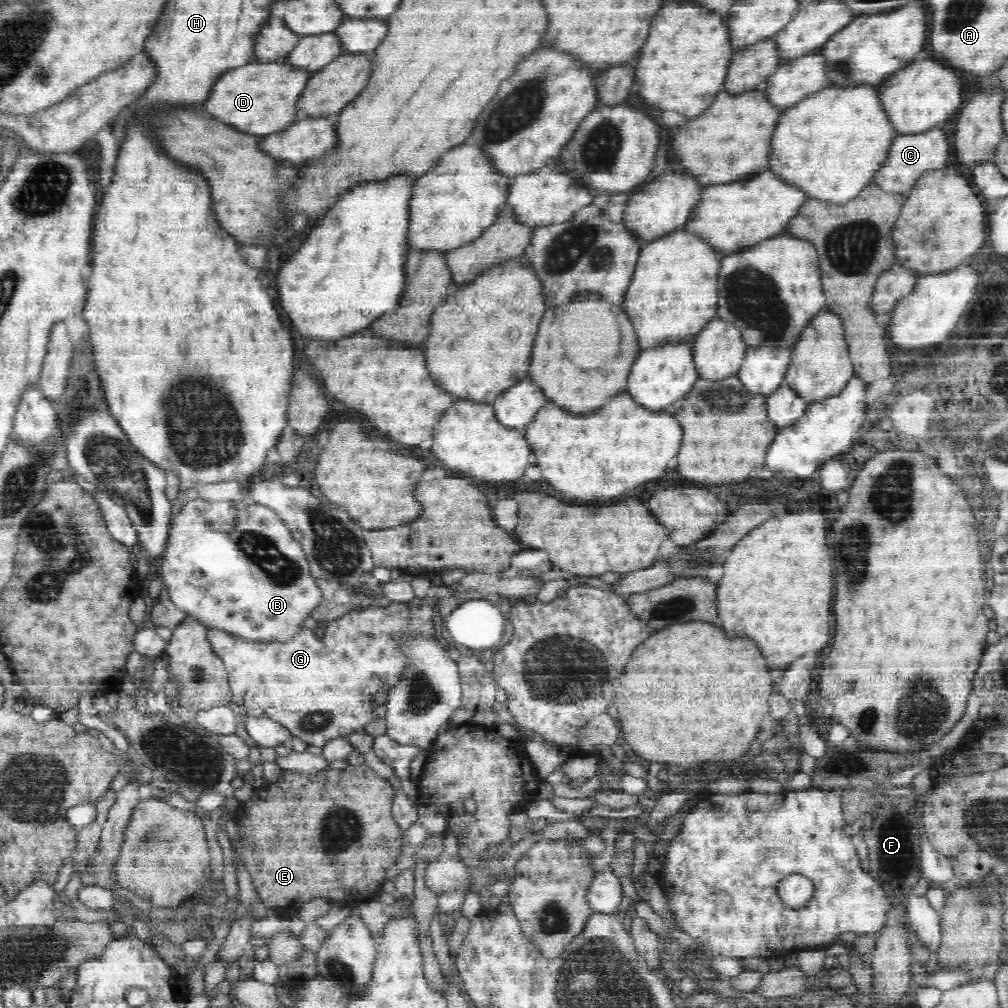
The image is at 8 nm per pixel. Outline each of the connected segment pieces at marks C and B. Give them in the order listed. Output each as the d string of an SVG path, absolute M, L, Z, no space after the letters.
M934 127L934 130L928 130L928 132L898 134L898 138L895 138L890 145L882 168L874 174L873 183L888 193L906 192L916 184L916 180L922 174L942 170L946 166L951 152L947 135L936 127Z
M195 499L186 503L178 514L172 520L171 528L169 530L169 540L166 544L166 550L163 554L164 558L160 558L160 574L168 586L168 595L175 607L180 608L189 616L198 619L198 622L204 623L208 628L216 628L220 631L226 631L228 635L234 635L237 638L248 640L250 642L288 642L288 640L298 635L302 628L302 624L310 613L321 606L322 590L316 578L310 570L309 560L306 558L305 550L302 549L301 542L294 538L293 532L286 526L286 522L273 511L272 508L266 507L266 522L262 526L260 514L256 510L256 514L252 514L250 510L252 506L244 506L242 502L232 502L231 500L224 500L224 502L212 502L204 499Z

